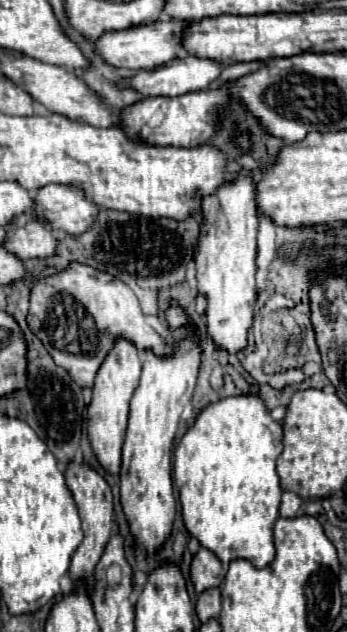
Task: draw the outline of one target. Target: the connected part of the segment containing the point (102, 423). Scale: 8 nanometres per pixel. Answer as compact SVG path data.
M118 337L96 375L94 395L88 405L88 439L92 443L92 449L98 457L98 461L112 475L118 475L118 471L120 471L120 451L122 451L126 423L128 423L130 399L134 395L134 389L138 387L140 371L142 371L140 351L136 349L136 345L132 341Z

